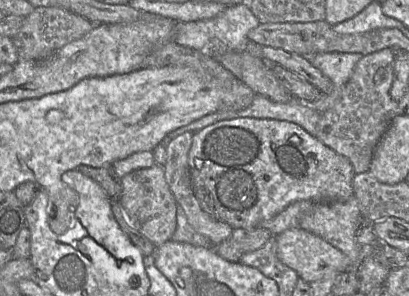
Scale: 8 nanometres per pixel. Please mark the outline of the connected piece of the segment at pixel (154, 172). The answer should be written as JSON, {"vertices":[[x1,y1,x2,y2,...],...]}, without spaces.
{"vertices":[[156,163,149,168,132,171,121,178,119,203,129,225,159,247,171,240,176,229,177,202,165,180,163,166]]}

